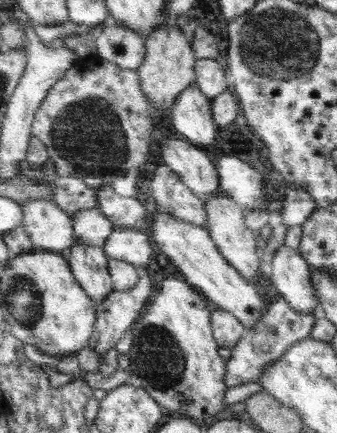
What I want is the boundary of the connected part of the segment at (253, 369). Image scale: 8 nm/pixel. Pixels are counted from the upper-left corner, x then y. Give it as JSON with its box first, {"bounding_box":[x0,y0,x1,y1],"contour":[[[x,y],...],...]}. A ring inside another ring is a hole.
{"bounding_box":[225,296,316,388],"contour":[[[280,296],[276,302],[268,306],[268,312],[262,316],[262,320],[241,338],[236,347],[232,348],[232,356],[227,361],[228,371],[225,376],[226,384],[229,388],[232,388],[233,386],[240,386],[260,380],[264,374],[266,365],[272,366],[294,344],[306,338],[311,338],[310,335],[312,334],[314,324],[316,324],[316,316],[314,314],[296,312],[290,306],[290,303],[286,302]]]}

